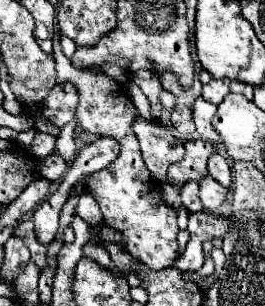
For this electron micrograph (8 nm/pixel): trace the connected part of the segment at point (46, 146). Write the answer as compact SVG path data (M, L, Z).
M36 133L32 145L30 145L30 151L34 155L50 155L56 147L56 137L50 135L50 133Z

